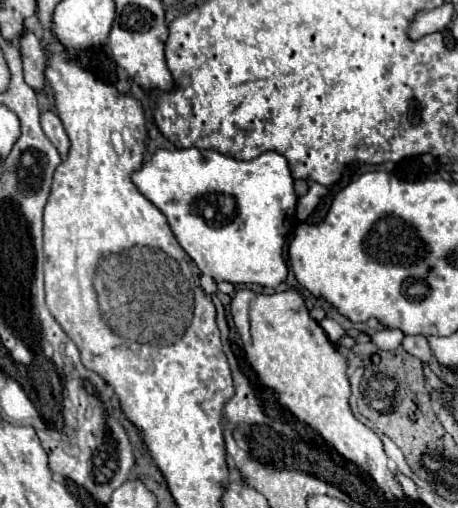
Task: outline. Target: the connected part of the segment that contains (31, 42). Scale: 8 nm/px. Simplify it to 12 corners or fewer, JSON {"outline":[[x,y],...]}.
{"outline":[[24,30],[20,52],[24,80],[36,92],[44,88],[46,56],[32,30]]}

